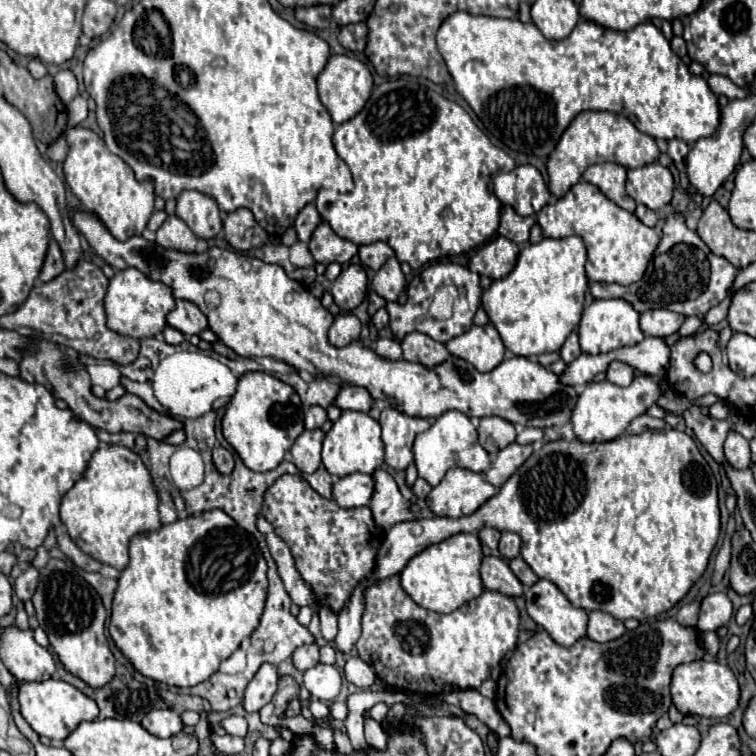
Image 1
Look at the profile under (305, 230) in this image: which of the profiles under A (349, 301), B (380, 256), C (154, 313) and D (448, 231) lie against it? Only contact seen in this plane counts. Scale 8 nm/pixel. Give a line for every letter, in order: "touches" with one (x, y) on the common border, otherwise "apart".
A: apart
B: apart
C: apart
D: touches (317, 211)

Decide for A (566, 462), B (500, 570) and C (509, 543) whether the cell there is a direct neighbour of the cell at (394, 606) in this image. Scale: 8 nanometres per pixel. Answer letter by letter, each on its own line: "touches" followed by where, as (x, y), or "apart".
A: touches (364, 606)
B: touches (498, 591)
C: apart

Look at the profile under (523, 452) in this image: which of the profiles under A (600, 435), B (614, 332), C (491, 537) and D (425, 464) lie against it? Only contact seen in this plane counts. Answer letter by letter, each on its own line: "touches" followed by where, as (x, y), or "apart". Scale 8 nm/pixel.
A: apart
B: apart
C: apart
D: touches (489, 465)

